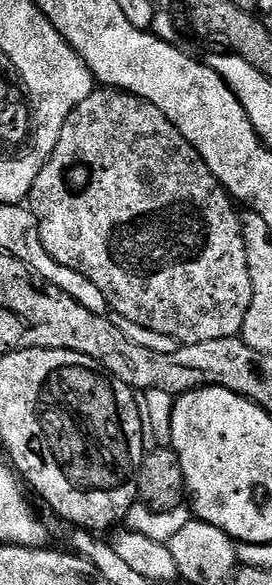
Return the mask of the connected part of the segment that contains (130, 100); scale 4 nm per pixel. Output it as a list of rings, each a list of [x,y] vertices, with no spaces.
[[[94,88],[93,94],[83,99],[83,103],[79,103],[79,107],[75,107],[71,115],[65,118],[63,131],[55,143],[55,151],[35,179],[27,198],[27,205],[35,225],[37,221],[37,233],[41,236],[42,247],[63,268],[86,277],[101,292],[102,299],[110,305],[108,308],[112,312],[131,319],[139,327],[162,332],[163,335],[171,336],[178,343],[186,345],[203,343],[207,339],[238,336],[246,313],[250,310],[249,296],[253,292],[240,214],[238,210],[235,211],[236,206],[224,187],[217,182],[215,175],[211,175],[207,163],[203,163],[199,151],[195,151],[195,147],[191,147],[191,143],[183,139],[183,135],[174,127],[171,119],[167,119],[167,115],[163,115],[159,107],[147,103],[147,99],[137,97],[134,93],[125,93],[122,89]]]

